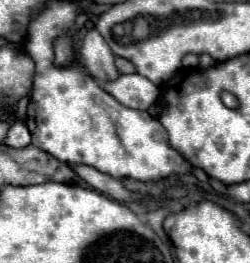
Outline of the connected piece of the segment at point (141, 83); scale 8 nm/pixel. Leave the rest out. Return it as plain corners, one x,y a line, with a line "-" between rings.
121,74
117,80
103,86
127,108
149,110
155,104
155,84
141,74

